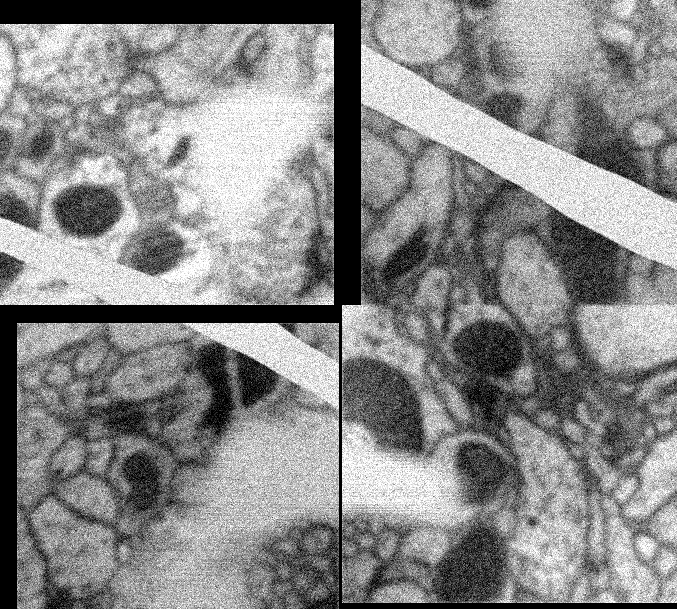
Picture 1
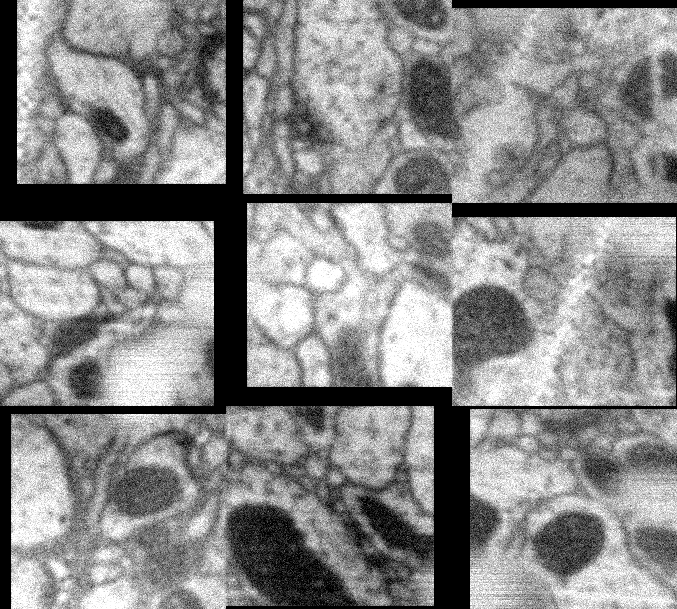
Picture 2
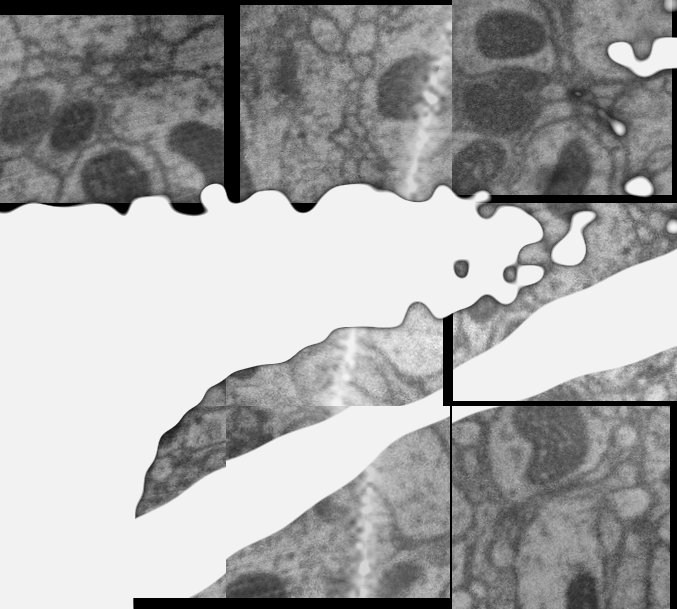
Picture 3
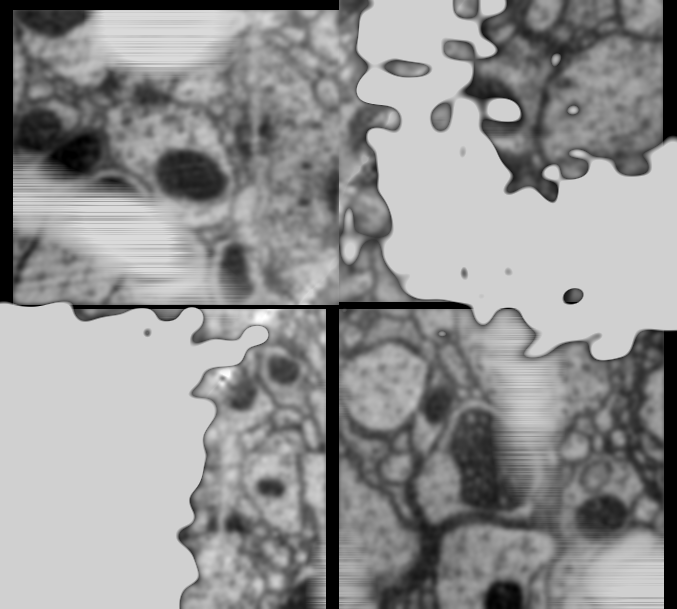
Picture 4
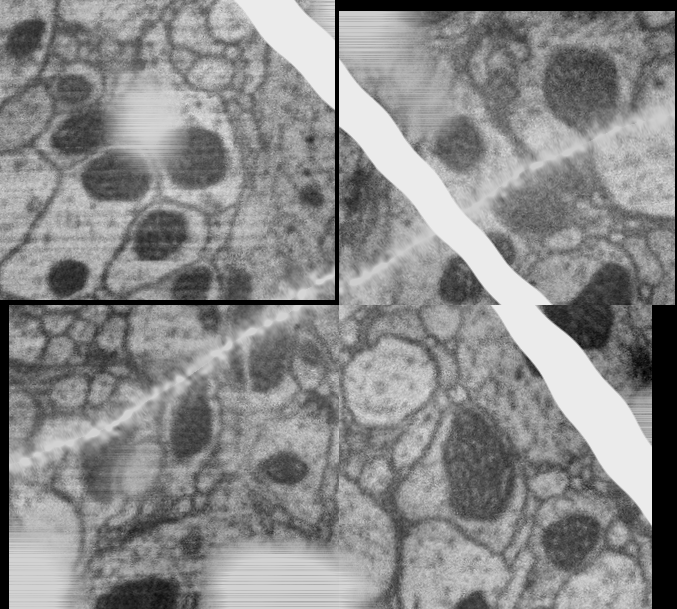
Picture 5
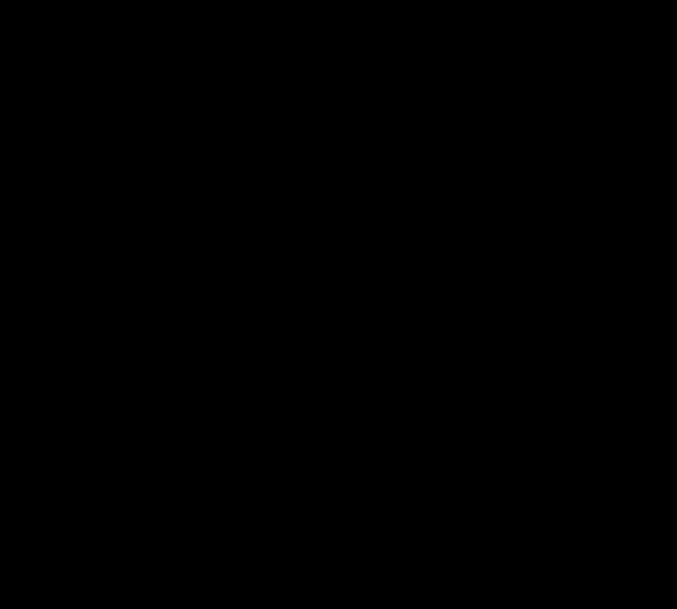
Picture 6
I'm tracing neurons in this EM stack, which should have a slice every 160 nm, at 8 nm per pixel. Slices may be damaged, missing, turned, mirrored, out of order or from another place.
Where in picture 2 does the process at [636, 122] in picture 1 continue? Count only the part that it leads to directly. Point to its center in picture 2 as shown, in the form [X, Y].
[323, 275]

